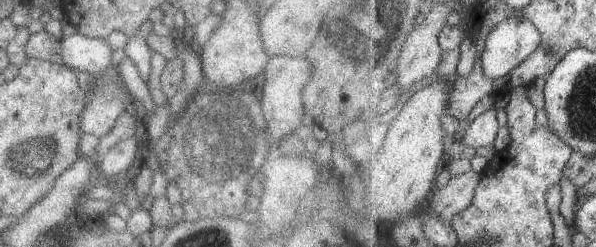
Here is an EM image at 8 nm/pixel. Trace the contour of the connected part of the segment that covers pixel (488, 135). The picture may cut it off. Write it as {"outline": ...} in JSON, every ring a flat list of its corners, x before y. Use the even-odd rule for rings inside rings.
{"outline":[[496,108,486,110,484,114,475,114,469,121,465,135,463,136,463,144,466,147,478,150,484,146,497,146,495,141,498,138,498,132,501,127,496,118]]}

